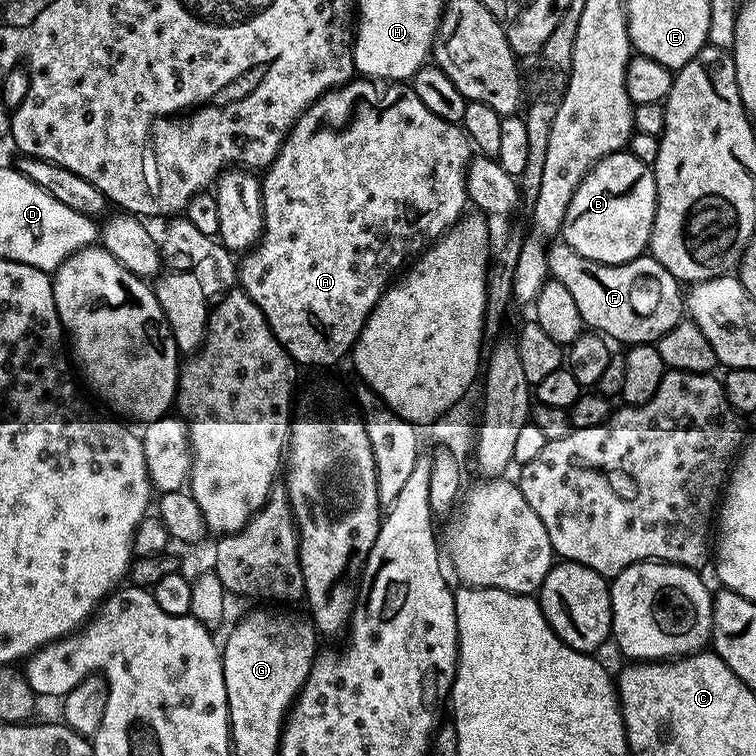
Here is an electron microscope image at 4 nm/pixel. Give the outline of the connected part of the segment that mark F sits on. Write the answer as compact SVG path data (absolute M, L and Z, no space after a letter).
M553 242L548 245L546 255L551 279L562 282L562 286L570 290L585 325L603 334L609 341L621 340L624 346L655 344L667 332L674 330L680 320L685 319L686 296L682 291L681 281L676 280L674 274L670 274L670 270L666 270L666 266L662 266L662 262L658 262L650 254L639 256L625 264L603 264L590 258L582 258L582 254L575 252L569 244Z

